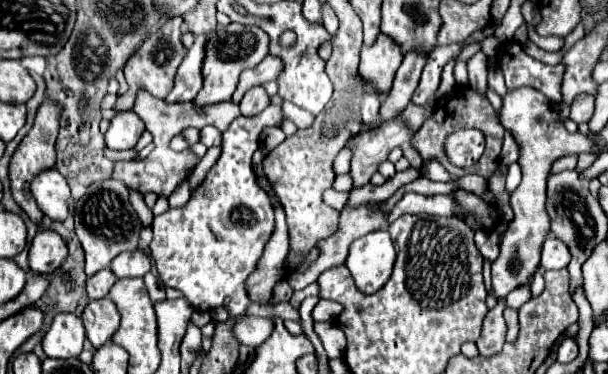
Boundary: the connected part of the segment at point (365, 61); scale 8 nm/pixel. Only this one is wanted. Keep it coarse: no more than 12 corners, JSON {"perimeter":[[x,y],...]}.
{"perimeter":[[381,34],[363,46],[359,74],[379,94],[391,90],[403,54]]}

